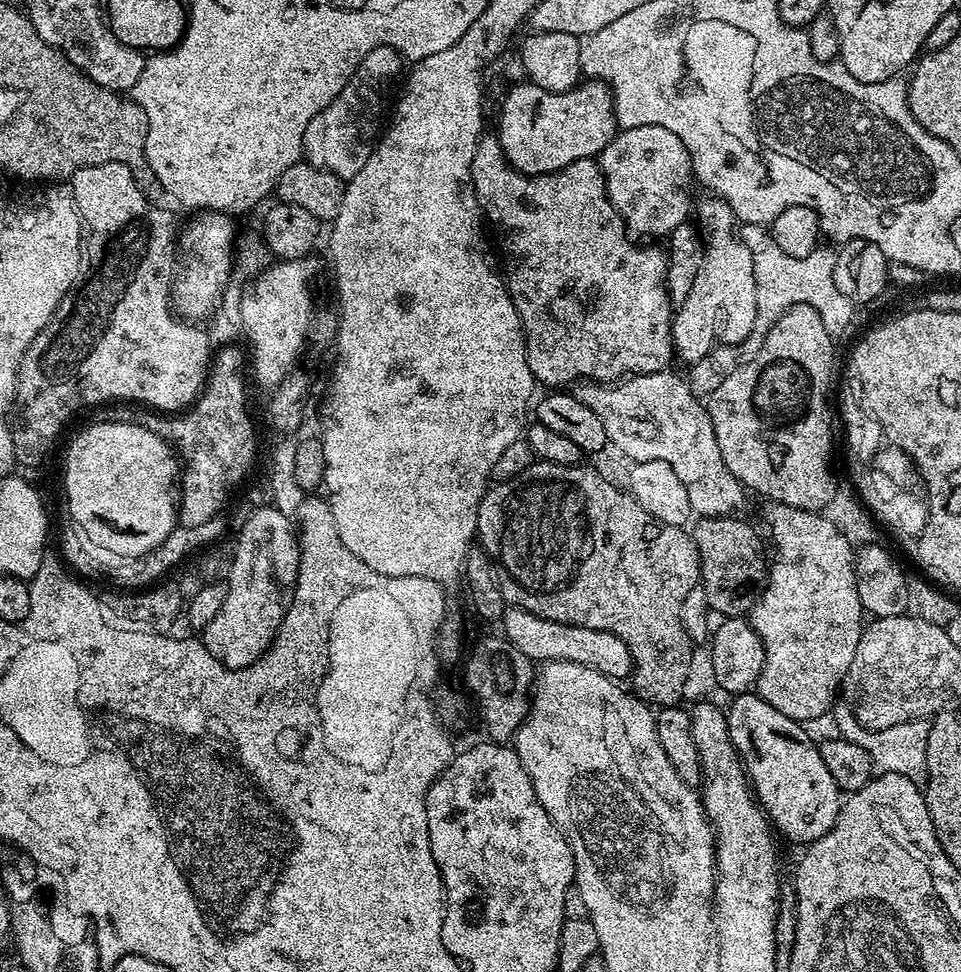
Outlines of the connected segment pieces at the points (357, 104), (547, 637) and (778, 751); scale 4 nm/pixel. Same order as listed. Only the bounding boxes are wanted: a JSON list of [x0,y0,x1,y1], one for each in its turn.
[[302,46,402,182],[502,611,632,682],[727,691,842,846]]

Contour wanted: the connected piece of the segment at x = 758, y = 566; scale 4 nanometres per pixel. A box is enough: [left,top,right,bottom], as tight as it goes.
[694,518,769,618]

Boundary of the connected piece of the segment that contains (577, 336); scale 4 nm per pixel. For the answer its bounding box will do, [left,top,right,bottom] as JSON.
[472,134,674,386]

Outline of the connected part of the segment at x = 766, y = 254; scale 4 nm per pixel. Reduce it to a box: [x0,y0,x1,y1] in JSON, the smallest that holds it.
[738,224,853,338]

